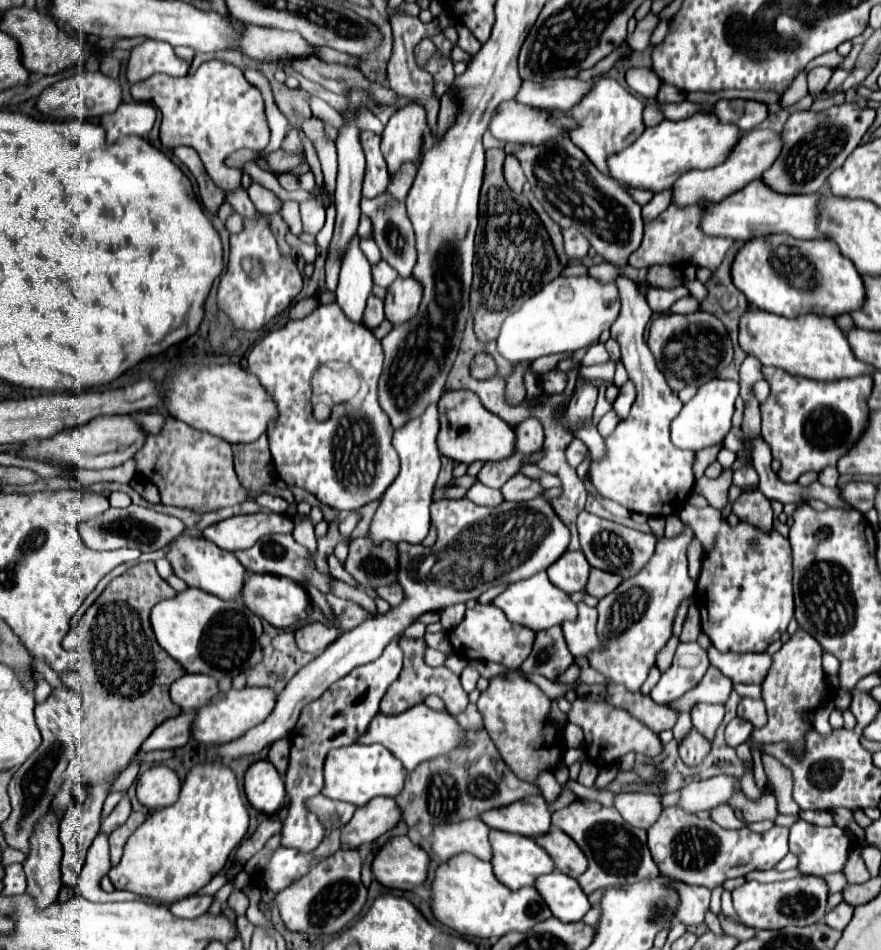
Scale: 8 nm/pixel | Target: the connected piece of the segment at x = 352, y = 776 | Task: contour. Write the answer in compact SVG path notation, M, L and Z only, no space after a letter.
M347 745L339 747L331 753L327 753L327 759L323 763L323 795L335 801L347 801L357 807L363 807L373 797L397 797L397 793L403 789L405 781L405 769L383 745Z

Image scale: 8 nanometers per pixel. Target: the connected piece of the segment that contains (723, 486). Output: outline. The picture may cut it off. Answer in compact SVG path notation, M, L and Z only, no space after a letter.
M725 469L717 479L707 479L707 477L701 477L697 483L695 483L695 493L703 495L711 507L723 511L725 505L729 503L729 487L731 487L731 477L733 477L733 471L731 469Z

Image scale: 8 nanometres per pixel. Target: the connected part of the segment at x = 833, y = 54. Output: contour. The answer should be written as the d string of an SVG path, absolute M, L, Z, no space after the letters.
M836 50L829 51L813 59L813 61L811 61L809 65L807 65L807 69L805 69L805 71L811 71L813 67L818 67L818 66L836 68L840 63L843 63L843 59L845 59L845 57L839 55Z

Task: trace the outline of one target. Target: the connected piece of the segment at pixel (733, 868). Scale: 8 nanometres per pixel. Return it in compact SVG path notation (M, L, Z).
M665 807L659 821L649 827L649 849L651 855L659 867L659 871L663 875L671 875L671 879L679 879L681 883L687 885L703 885L709 891L713 891L715 887L721 887L721 883L725 879L735 879L735 877L745 877L751 871L769 871L775 869L775 865L789 853L789 829L787 827L779 827L773 825L767 831L755 833L747 827L743 829L723 829L719 827L715 821L711 819L699 819L691 813L685 813L679 807Z

